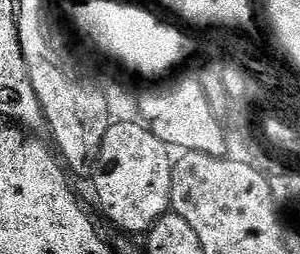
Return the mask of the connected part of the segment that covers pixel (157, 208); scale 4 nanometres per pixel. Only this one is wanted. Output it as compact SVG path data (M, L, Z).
M114 121L109 125L91 175L93 194L106 220L129 236L148 235L149 229L171 210L174 159L169 158L170 147L151 133L148 125L137 122Z

